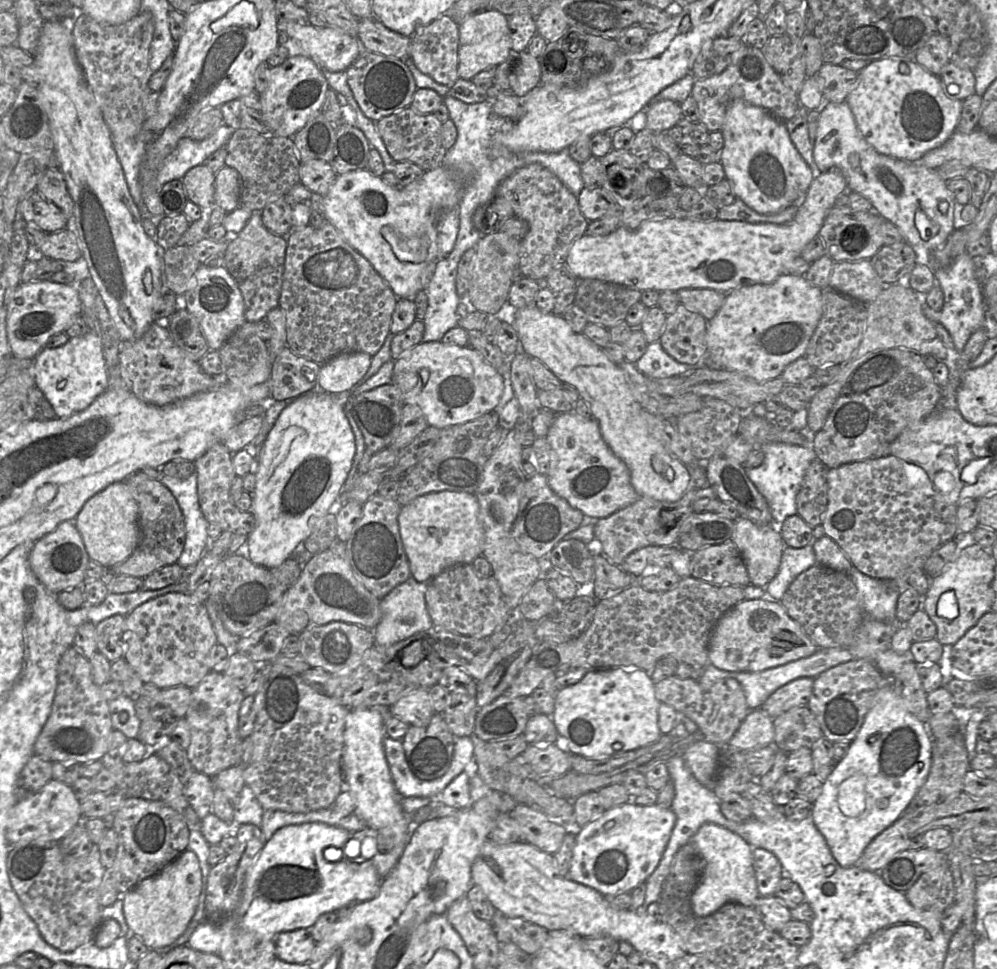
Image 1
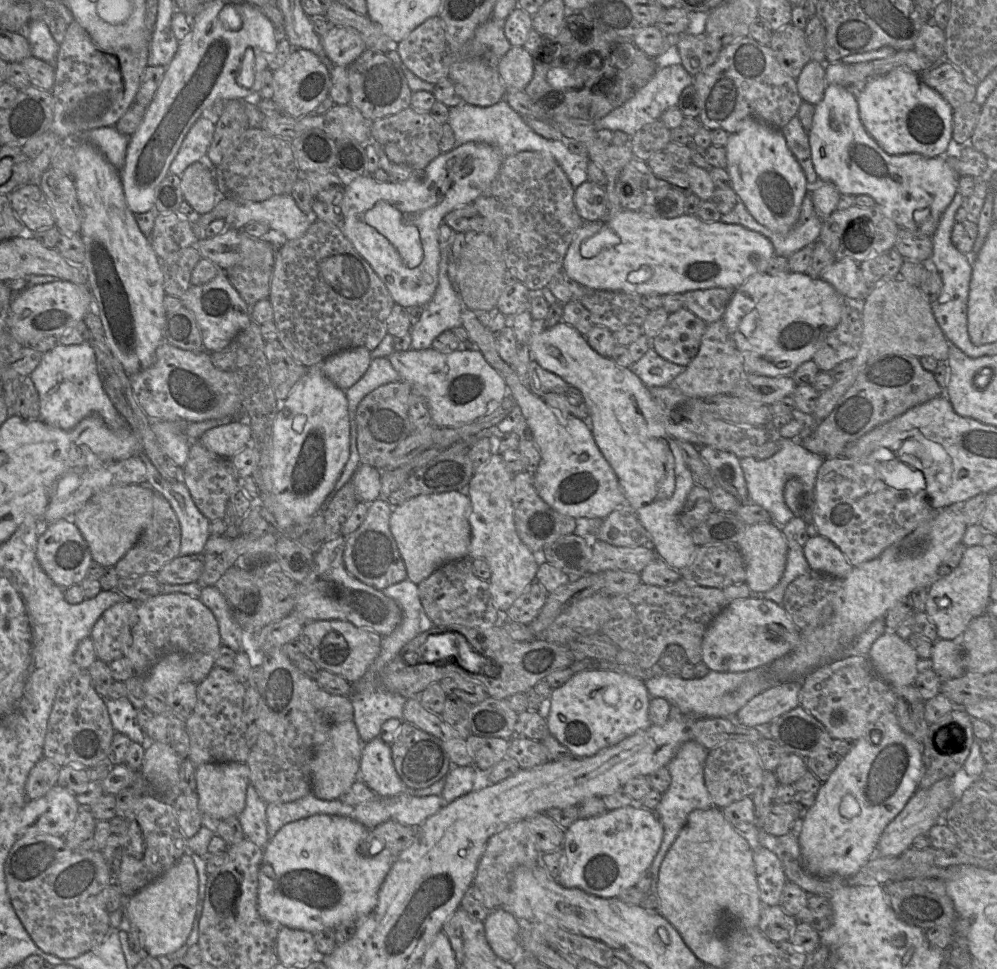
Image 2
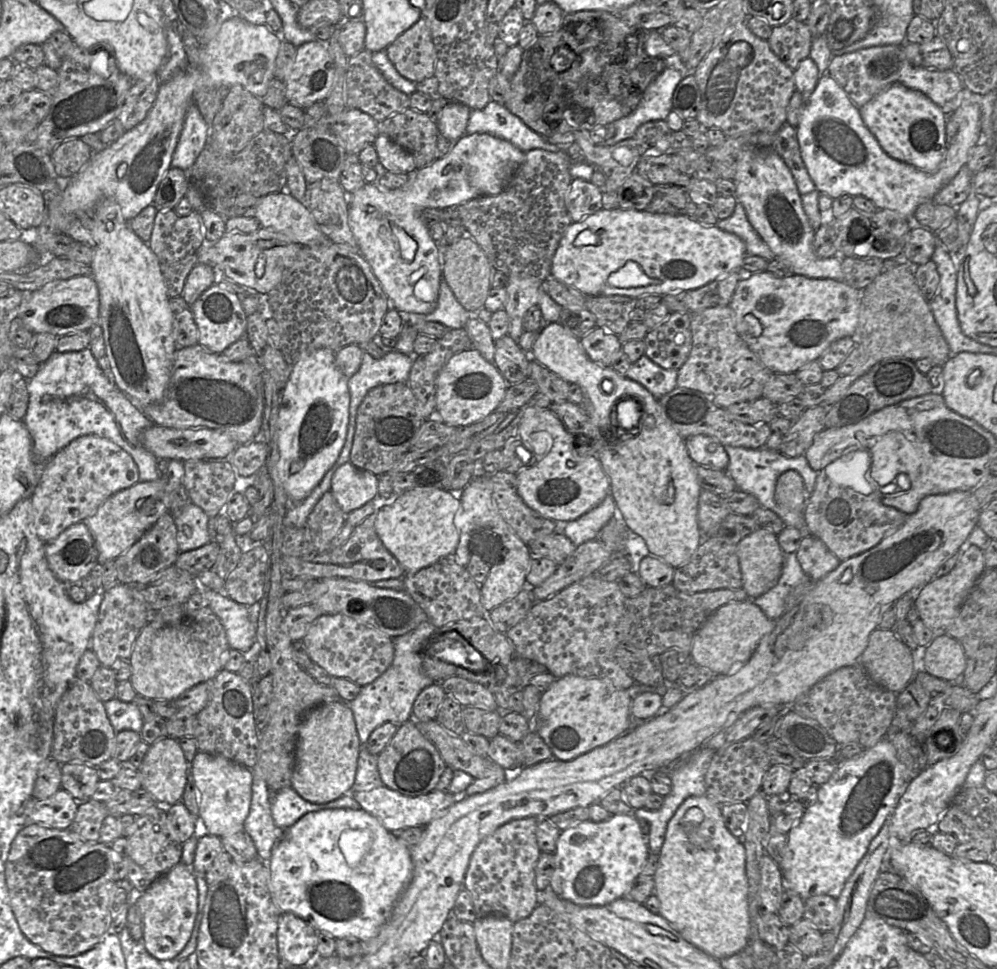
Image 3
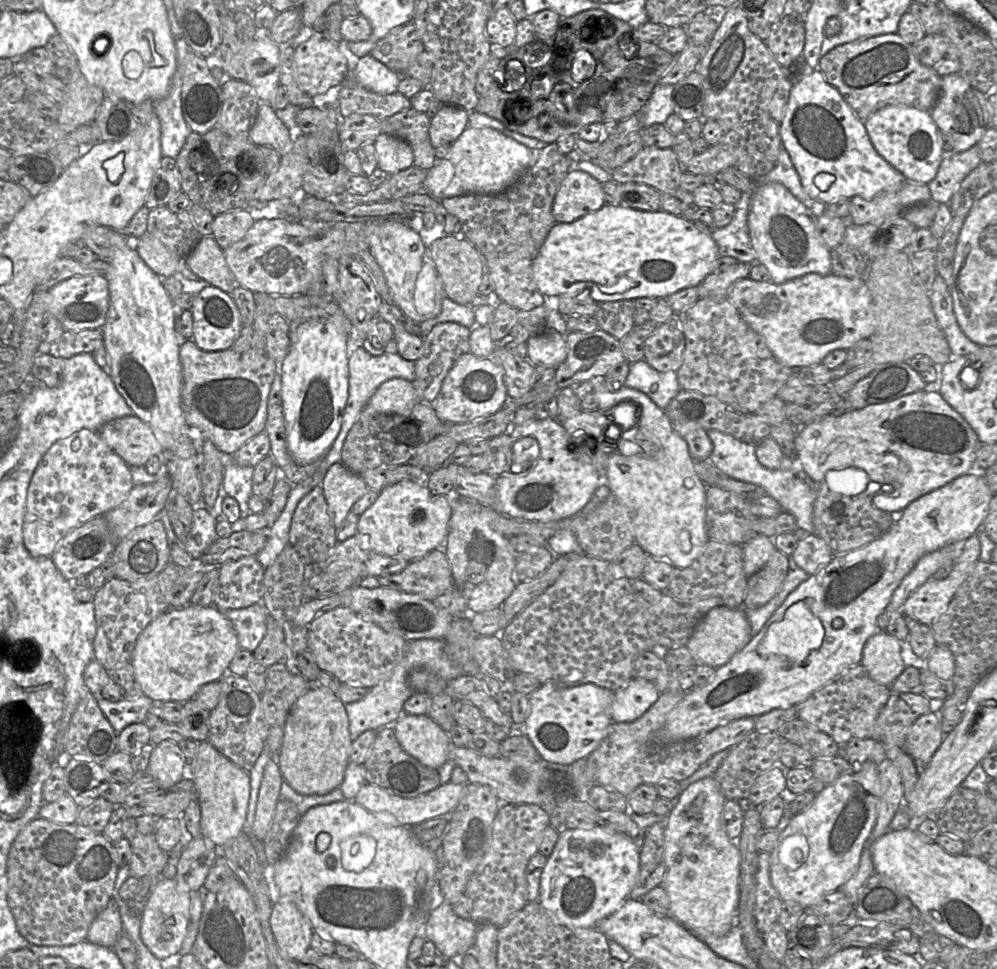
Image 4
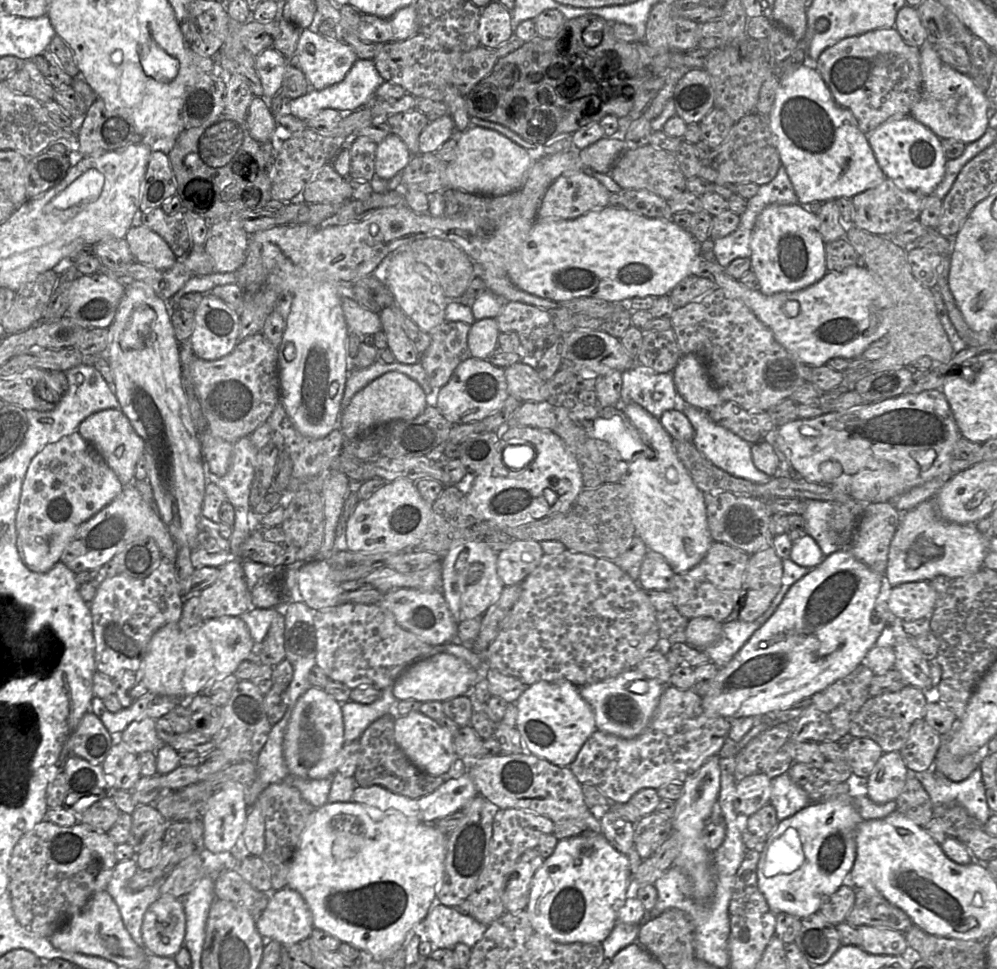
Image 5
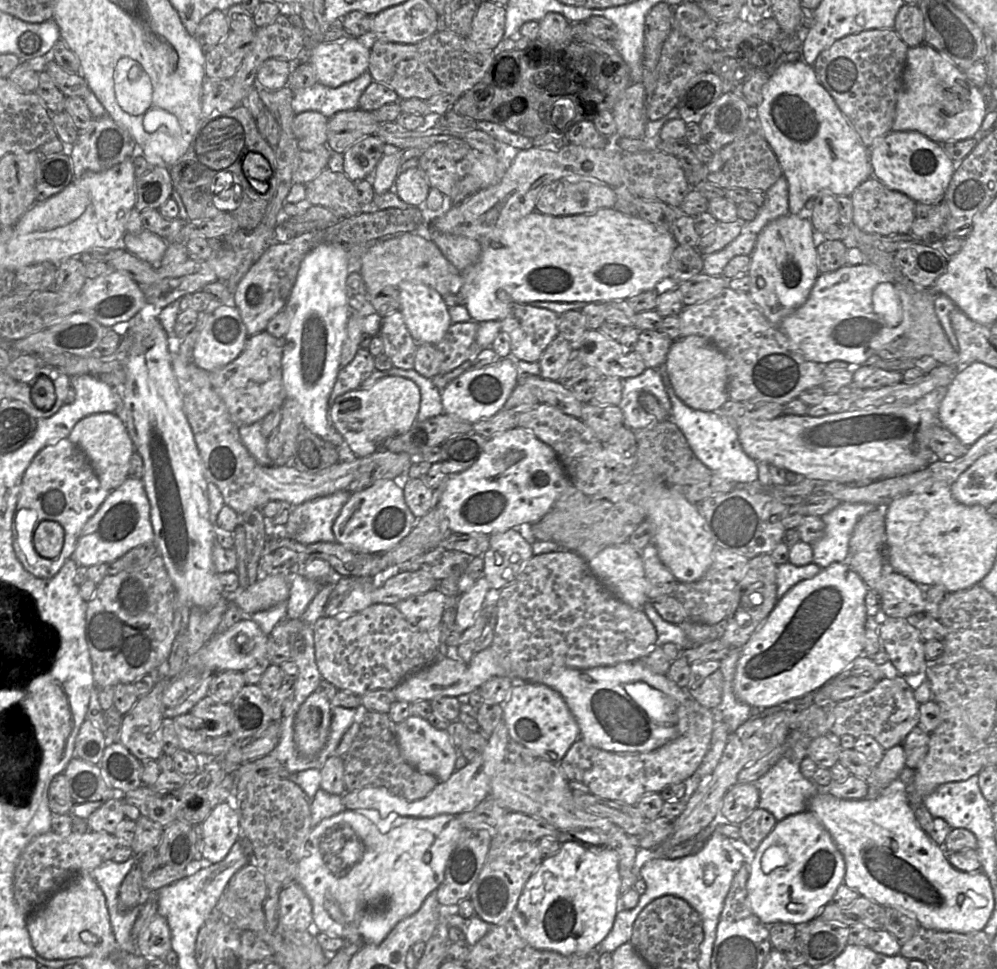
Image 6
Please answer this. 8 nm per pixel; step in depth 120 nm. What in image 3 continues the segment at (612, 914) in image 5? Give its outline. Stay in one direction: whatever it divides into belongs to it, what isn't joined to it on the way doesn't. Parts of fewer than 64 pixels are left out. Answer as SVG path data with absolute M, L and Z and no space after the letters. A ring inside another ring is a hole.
M614 814L605 821L594 822L591 820L583 821L577 825L570 826L568 829L561 831L560 837L556 844L555 854L555 870L551 877L550 887L560 897L569 900L578 905L584 906L602 906L606 905L618 898L623 897L626 890L633 881L640 875L642 867L649 855L649 824L645 820L638 820L634 814Z

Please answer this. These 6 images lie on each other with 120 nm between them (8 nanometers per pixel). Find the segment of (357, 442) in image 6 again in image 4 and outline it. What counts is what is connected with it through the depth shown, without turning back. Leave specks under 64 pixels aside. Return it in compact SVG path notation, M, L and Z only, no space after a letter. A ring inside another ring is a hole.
M393 378L376 389L366 406L379 413L408 415L418 402L420 398L410 381Z

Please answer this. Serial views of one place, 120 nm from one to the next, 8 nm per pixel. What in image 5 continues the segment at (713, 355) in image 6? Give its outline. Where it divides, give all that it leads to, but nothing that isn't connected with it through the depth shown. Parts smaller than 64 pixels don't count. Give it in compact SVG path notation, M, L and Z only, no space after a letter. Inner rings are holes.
M682 355L671 373L677 393L689 405L710 411L724 403L711 382L706 364L697 355Z

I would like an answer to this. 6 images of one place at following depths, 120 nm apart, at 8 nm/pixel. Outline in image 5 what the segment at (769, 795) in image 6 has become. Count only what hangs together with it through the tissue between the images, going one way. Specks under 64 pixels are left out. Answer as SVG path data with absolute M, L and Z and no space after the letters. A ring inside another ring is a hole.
M787 772L771 779L769 803L776 811L777 821L790 817L811 804L803 787L796 785Z

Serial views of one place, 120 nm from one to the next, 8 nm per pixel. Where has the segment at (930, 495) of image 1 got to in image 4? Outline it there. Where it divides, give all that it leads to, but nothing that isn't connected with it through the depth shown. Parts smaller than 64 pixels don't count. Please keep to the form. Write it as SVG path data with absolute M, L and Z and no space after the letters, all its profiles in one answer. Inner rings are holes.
M825 478L817 483L813 507L813 533L825 541L833 555L845 554L866 546L879 538L896 521L897 515L873 505L873 497L882 491L882 486L880 483L869 481L864 492L847 496L830 490Z

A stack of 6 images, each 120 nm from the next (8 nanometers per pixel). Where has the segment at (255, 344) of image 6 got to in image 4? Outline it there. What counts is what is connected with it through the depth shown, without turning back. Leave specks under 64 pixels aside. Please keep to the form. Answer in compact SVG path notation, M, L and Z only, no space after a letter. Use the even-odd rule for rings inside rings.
M188 340L180 347L180 360L183 369L182 407L187 425L190 429L211 439L225 456L233 456L246 442L265 431L268 396L276 373L276 364L267 352L258 351L254 347L244 352L237 352L232 349L217 352L207 352L200 349L193 340Z

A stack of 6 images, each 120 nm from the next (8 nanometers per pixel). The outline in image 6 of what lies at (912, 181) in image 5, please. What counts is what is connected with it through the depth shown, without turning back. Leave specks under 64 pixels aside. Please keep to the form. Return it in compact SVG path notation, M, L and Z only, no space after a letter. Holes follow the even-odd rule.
M891 130L869 151L872 177L915 202L926 204L940 202L955 170L955 163L948 157L942 145L917 131Z

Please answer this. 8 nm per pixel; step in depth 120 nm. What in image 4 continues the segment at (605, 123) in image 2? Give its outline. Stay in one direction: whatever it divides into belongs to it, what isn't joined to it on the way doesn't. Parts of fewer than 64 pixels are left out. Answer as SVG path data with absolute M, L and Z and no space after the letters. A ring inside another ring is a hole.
M657 83L653 92L638 113L641 115L642 127L653 124L664 124L667 118L674 113L672 94L674 85Z

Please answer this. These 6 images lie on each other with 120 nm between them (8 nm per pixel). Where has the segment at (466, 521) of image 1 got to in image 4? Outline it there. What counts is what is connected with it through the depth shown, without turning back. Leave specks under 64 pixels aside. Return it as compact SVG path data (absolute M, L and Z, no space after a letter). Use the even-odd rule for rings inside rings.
M404 480L379 492L376 501L358 519L357 533L367 537L367 547L376 553L399 557L409 562L421 558L433 550L443 550L452 515L450 500L445 495L436 495L427 487Z

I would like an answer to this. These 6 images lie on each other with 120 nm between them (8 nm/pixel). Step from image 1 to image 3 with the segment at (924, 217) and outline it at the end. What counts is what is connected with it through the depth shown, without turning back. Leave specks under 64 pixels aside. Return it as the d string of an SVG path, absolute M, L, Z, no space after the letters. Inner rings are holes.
M823 74L804 105L796 127L797 140L802 160L820 194L826 194L833 200L842 195L863 196L871 200L878 209L893 210L912 220L917 207L932 200L935 194L957 175L959 170L966 165L970 150L981 141L981 112L977 103L964 98L951 115L958 124L957 134L952 143L948 145L945 157L939 167L933 172L925 172L885 153L865 125L859 108L833 78L828 74Z

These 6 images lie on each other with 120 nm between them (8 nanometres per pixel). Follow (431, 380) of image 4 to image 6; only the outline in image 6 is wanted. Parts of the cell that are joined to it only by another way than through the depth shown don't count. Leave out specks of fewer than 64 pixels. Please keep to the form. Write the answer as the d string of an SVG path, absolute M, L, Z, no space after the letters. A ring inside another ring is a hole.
M472 318L466 322L452 323L450 325L442 340L436 345L436 348L442 355L440 374L452 371L469 358L473 363L475 356L482 350L475 341L478 325L479 323Z

